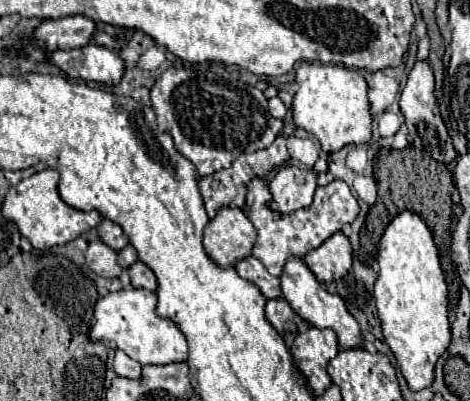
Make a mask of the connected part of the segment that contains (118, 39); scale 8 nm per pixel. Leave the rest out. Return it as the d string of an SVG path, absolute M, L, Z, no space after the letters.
M98 22L96 30L94 30L94 36L92 36L92 42L96 46L104 46L104 48L110 48L114 52L120 52L128 44L130 34L132 32L128 28L120 28L120 26Z

